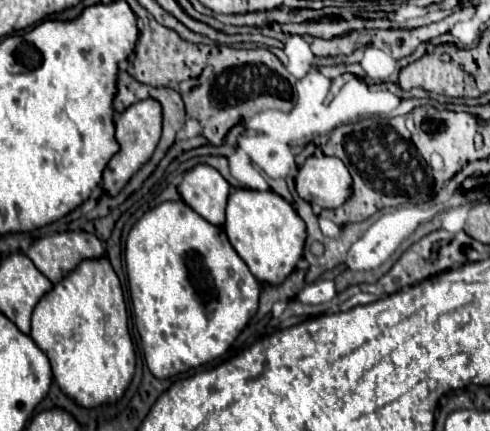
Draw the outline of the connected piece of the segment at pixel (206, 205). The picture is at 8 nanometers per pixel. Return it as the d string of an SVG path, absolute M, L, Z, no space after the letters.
M196 165L186 173L178 187L186 205L190 205L208 223L222 227L230 193L230 183L210 165Z

